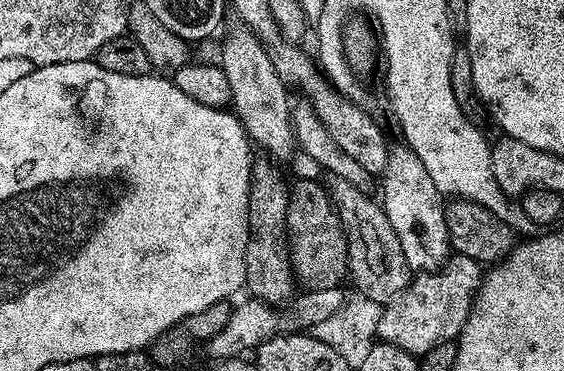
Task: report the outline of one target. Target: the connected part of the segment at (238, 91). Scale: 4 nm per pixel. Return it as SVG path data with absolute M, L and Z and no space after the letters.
M234 34L222 50L220 65L232 84L232 108L242 120L247 134L255 143L263 146L265 153L274 160L290 160L296 153L294 122L290 119L291 91L284 80L272 68L272 60L255 34Z

